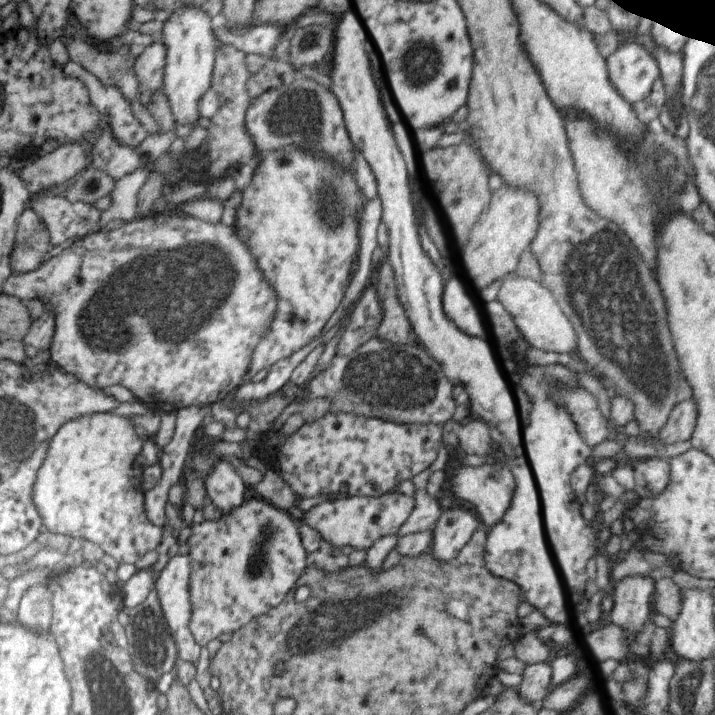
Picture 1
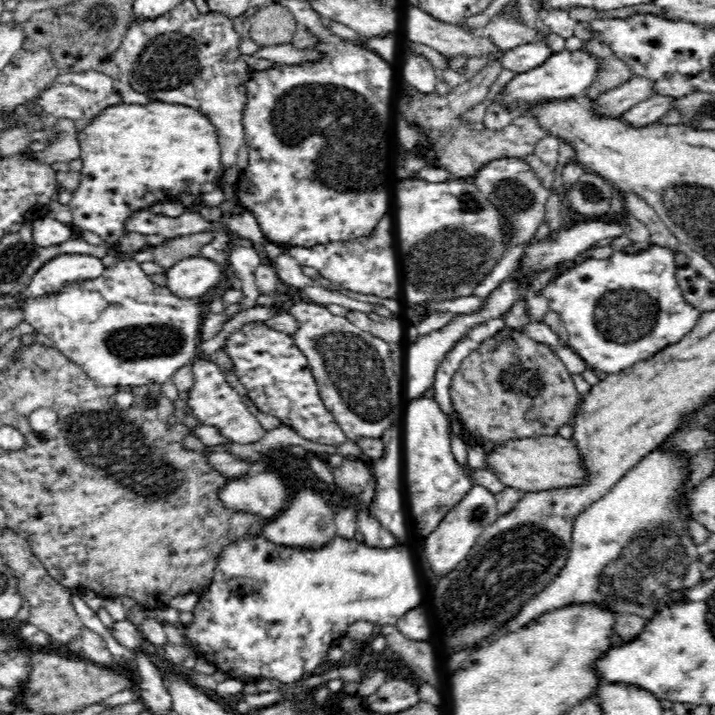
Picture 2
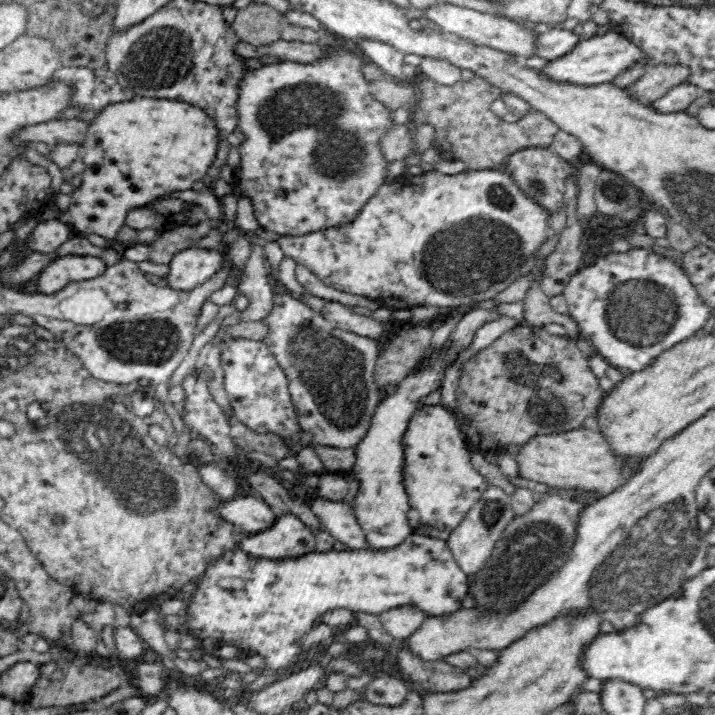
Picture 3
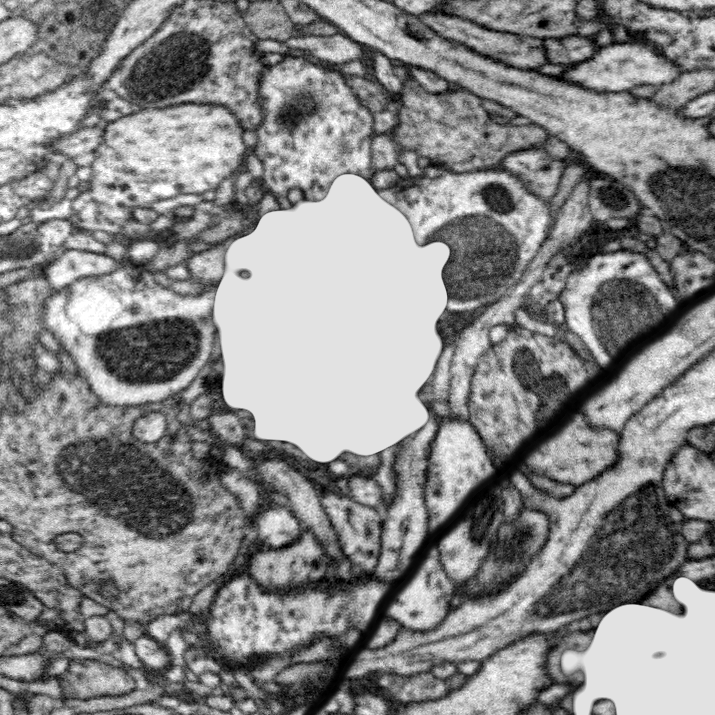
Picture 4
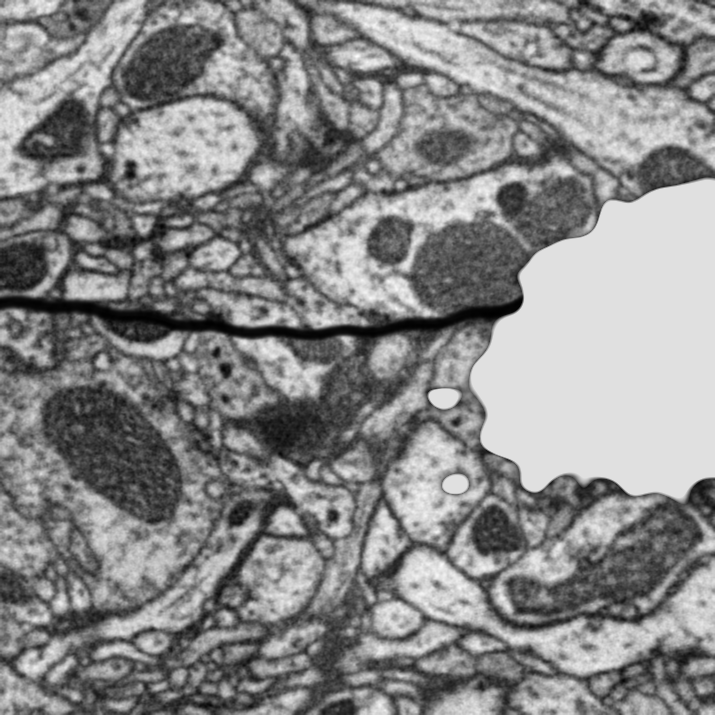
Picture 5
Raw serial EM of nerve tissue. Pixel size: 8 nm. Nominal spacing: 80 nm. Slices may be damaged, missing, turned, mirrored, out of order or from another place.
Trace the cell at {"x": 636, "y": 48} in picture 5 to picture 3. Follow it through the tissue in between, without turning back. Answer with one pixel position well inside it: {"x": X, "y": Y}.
{"x": 598, "y": 61}

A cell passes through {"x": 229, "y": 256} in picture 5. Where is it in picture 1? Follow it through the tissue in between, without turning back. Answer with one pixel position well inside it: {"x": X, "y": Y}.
{"x": 225, "y": 487}

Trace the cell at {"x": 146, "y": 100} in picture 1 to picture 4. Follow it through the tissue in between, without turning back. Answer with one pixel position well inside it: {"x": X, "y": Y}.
{"x": 574, "y": 50}

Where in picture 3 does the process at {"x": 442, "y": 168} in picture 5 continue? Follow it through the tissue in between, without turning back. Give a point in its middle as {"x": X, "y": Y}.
{"x": 466, "y": 130}

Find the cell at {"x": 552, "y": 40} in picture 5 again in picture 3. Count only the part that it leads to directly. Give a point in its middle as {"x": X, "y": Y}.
{"x": 483, "y": 30}

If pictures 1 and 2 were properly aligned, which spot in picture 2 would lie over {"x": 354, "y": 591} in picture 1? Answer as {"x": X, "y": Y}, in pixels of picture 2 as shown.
{"x": 144, "y": 443}

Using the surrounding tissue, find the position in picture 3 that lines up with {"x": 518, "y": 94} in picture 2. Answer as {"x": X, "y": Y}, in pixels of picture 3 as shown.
{"x": 539, "y": 86}

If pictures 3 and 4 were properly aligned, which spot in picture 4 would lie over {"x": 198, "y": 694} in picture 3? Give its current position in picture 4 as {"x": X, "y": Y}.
{"x": 208, "y": 711}

